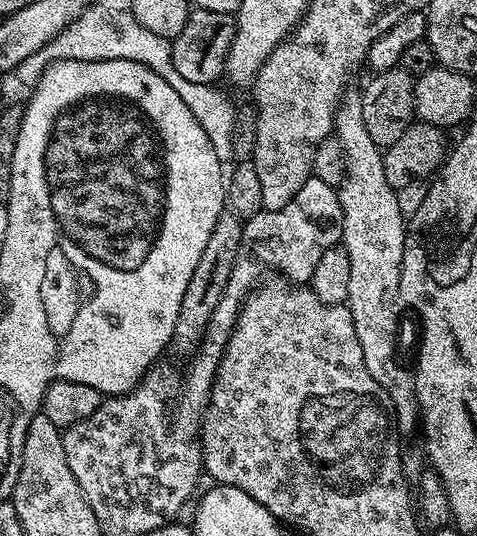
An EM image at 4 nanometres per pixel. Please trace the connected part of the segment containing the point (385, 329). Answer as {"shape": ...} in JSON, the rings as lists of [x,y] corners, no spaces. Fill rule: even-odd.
{"shape":[[[346,88],[342,93],[333,133],[345,157],[345,174],[337,187],[343,210],[340,244],[347,255],[350,272],[345,305],[355,324],[355,335],[360,341],[368,374],[388,396],[389,393],[393,396],[391,405],[395,410],[395,421],[400,432],[405,434],[413,428],[416,430],[419,425],[413,373],[407,371],[396,357],[399,317],[403,314],[399,275],[407,224],[405,214],[399,203],[398,192],[390,187],[383,175],[383,153],[364,126],[361,94],[356,88]]]}

